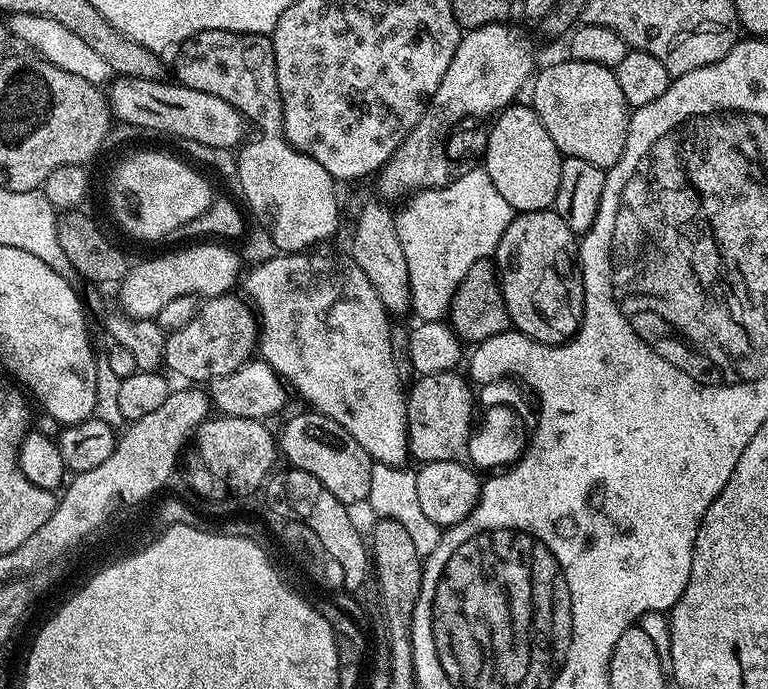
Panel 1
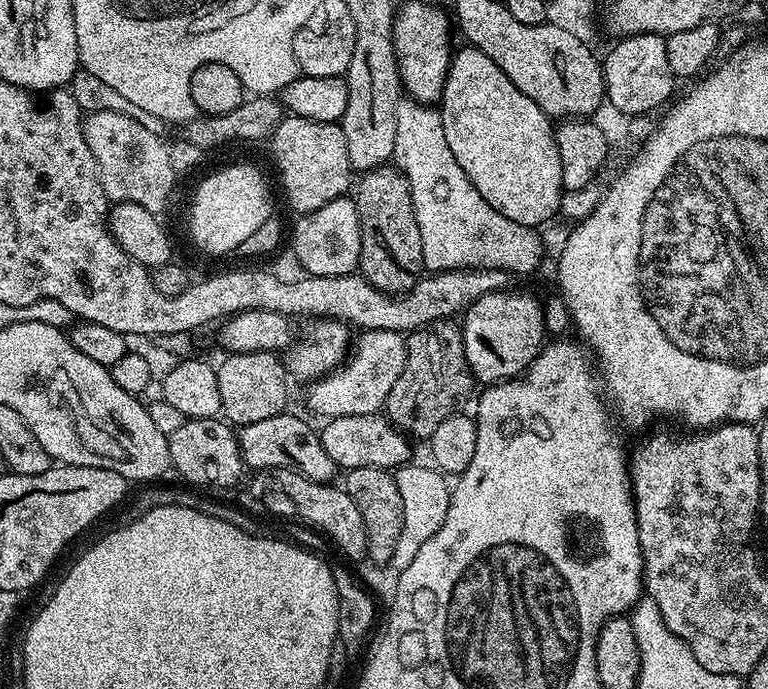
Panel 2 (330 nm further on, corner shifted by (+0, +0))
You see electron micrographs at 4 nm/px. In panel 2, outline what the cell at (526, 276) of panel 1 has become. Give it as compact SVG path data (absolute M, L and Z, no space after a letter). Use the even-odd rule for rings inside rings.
M512 291L491 292L473 300L462 316L466 362L473 377L484 386L521 375L546 343L541 301L528 292Z

